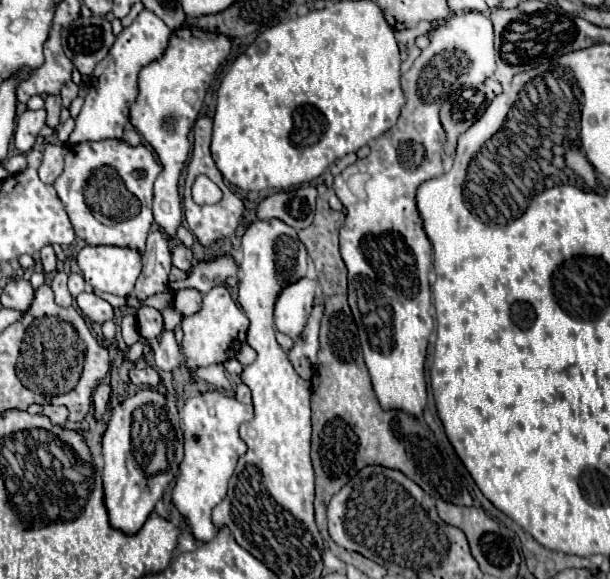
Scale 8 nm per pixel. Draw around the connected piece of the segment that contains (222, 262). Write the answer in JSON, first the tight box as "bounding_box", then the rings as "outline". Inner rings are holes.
{"bounding_box":[179,254,239,294],"outline":[[[221,254],[213,260],[203,260],[191,268],[187,278],[179,282],[183,288],[195,288],[201,294],[209,292],[215,284],[225,284],[229,276],[237,276],[239,266],[233,256]]]}

